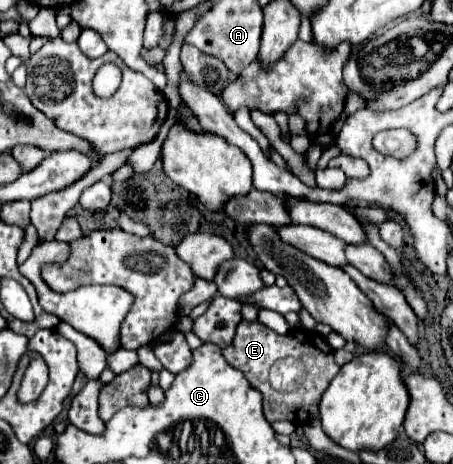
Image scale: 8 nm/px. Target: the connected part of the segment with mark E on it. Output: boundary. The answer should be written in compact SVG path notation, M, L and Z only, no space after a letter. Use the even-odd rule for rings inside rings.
M242 321L238 325L232 345L222 349L224 359L234 369L242 371L248 383L264 395L264 417L268 419L268 423L274 423L278 419L286 419L292 423L308 423L318 417L318 401L326 391L326 387L330 385L330 379L340 371L340 367L334 363L332 353L334 351L320 335L312 335L306 331L290 331L288 335L278 335L268 327L264 327L260 321ZM286 357L302 359L304 363L304 377L296 383L294 391L278 391L272 389L268 383L270 367Z

